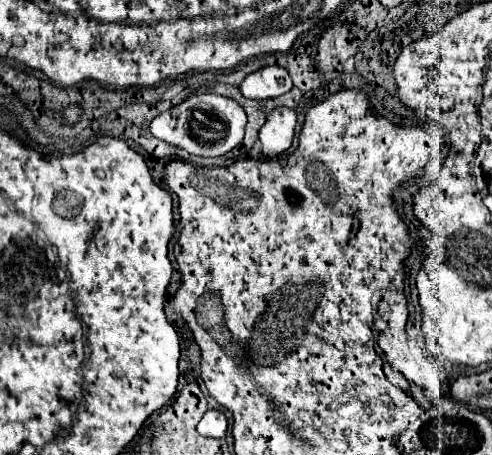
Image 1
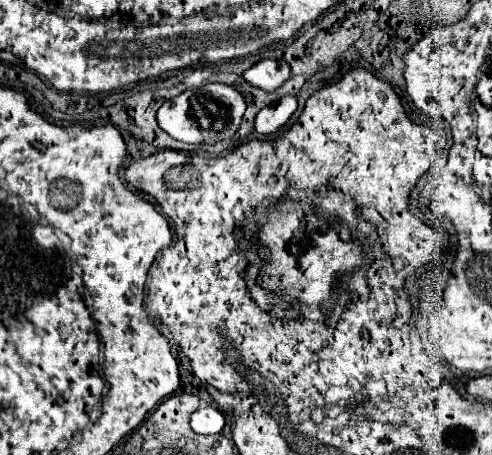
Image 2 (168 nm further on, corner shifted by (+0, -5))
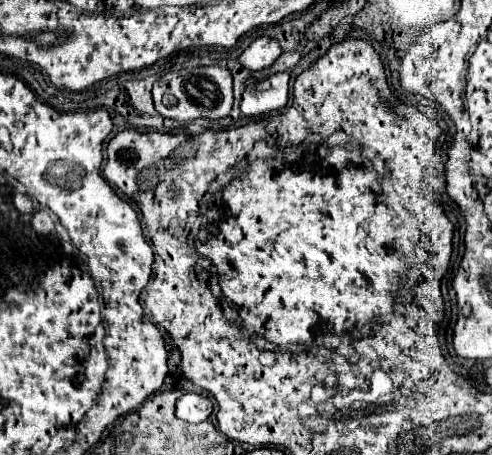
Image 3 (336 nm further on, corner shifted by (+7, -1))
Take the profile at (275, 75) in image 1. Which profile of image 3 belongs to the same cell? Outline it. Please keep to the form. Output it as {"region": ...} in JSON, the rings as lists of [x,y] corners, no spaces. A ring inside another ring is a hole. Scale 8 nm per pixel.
{"region":[[[257,38],[241,56],[239,56],[239,62],[243,68],[247,70],[263,70],[267,66],[271,66],[279,56],[281,56],[281,48],[277,44],[277,40],[271,40],[271,38]]]}

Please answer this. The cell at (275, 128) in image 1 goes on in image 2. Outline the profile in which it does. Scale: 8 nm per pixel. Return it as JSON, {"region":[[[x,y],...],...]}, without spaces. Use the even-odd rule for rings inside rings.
{"region":[[[286,94],[286,98],[280,98],[280,102],[266,106],[254,118],[256,132],[258,134],[278,132],[290,120],[290,116],[296,112],[296,108],[298,108],[298,102],[296,102],[296,96],[292,96],[292,94]]]}

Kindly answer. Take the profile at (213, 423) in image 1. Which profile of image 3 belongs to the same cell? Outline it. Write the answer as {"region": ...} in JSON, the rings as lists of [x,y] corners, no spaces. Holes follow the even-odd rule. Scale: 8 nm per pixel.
{"region":[[[193,392],[181,396],[177,402],[177,410],[175,410],[177,418],[189,424],[199,424],[199,422],[209,420],[211,412],[213,412],[213,402],[207,396],[193,394]]]}

